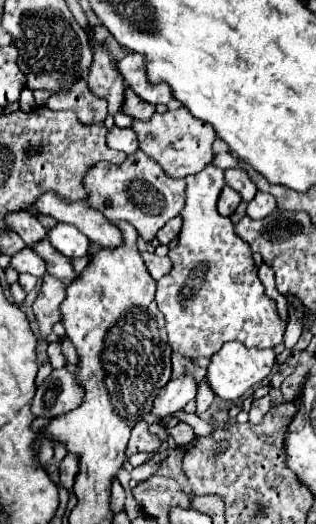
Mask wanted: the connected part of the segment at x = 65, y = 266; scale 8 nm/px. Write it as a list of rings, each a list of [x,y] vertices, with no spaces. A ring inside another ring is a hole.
[[[47,239],[39,241],[37,245],[33,245],[33,249],[37,249],[37,253],[45,259],[47,273],[51,273],[53,277],[57,277],[57,279],[61,279],[65,283],[71,283],[77,277],[77,273],[73,271],[71,259],[61,255],[61,253],[57,253],[57,249],[53,249]]]

